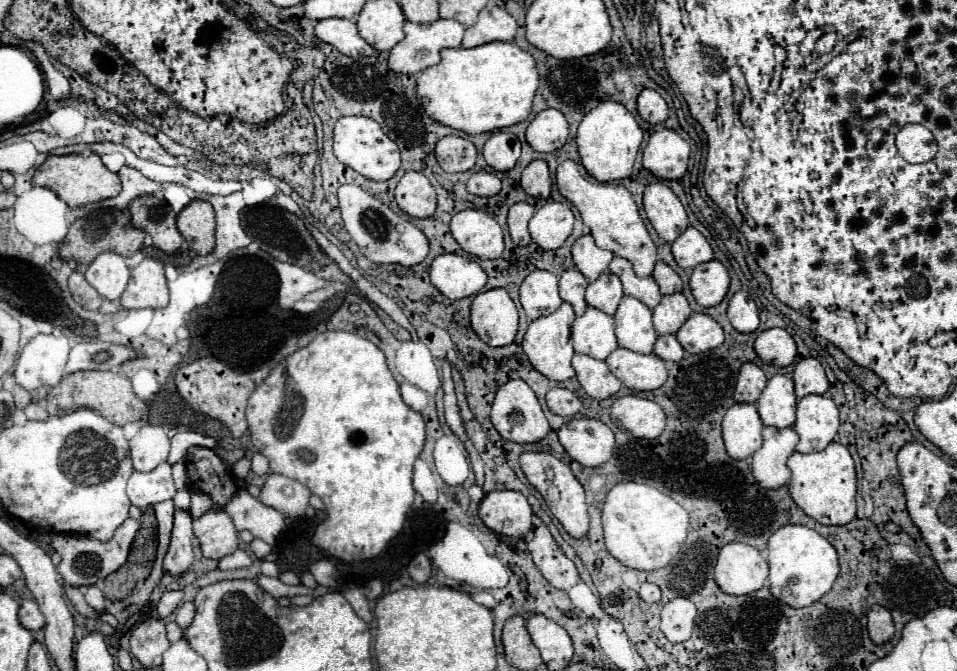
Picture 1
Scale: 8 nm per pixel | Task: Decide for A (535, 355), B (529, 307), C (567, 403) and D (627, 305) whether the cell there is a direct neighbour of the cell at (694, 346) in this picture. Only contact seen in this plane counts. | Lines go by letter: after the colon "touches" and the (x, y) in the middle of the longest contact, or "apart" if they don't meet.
A: apart
B: apart
C: apart
D: apart

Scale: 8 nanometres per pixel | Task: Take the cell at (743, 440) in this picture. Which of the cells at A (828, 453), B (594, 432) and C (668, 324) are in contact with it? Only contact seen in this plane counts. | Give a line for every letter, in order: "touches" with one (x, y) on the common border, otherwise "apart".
A: apart
B: apart
C: apart

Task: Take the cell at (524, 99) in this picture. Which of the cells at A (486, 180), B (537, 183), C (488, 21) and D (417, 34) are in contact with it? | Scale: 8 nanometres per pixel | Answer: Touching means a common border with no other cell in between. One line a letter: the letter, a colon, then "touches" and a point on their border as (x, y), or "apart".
A: apart
B: apart
C: touches (486, 43)
D: touches (440, 58)

